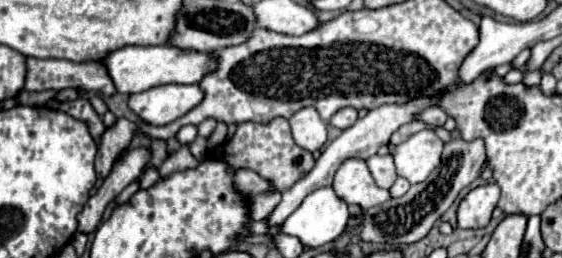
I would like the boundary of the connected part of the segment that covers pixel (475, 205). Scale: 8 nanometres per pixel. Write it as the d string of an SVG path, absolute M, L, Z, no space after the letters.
M485 184L471 190L461 200L457 210L459 228L483 228L485 224L489 224L497 202L499 202L497 184Z

